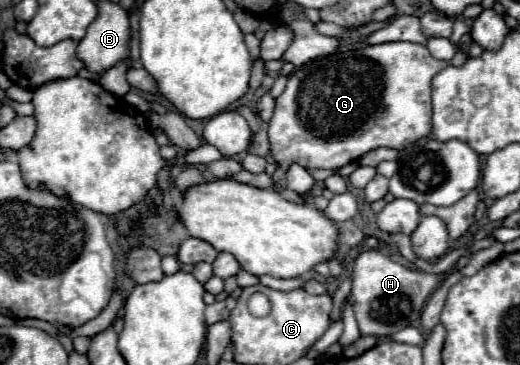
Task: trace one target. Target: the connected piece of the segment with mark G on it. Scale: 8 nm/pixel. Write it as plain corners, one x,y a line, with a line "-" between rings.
388,42
378,46
362,46
356,50
338,50
330,56
318,58
288,78
286,90
276,98
274,116
268,122
270,152
284,172
292,164
304,168
340,168
358,162
366,152
386,146
404,150
412,142
426,138
432,132
432,78
448,68
462,66
468,56
458,50
452,60
436,60
426,46
412,42

